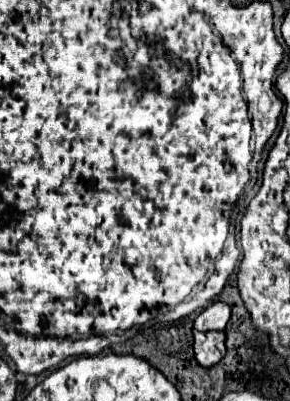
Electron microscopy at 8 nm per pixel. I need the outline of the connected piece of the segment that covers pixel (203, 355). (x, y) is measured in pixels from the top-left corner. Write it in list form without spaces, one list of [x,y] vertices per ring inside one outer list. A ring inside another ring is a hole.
[[[193,329],[193,351],[195,359],[201,367],[213,367],[217,365],[225,355],[225,333],[223,331],[211,331],[211,333],[199,333]]]

